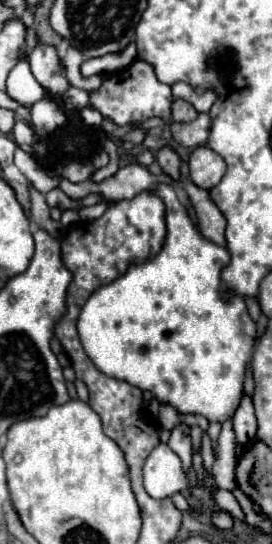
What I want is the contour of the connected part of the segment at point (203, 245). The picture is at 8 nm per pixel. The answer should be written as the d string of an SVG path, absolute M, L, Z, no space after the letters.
M157 184L151 192L165 202L167 238L163 250L145 264L129 266L119 280L101 286L89 296L77 320L79 338L83 350L103 374L147 390L159 402L167 402L183 414L201 414L209 422L225 422L233 416L243 394L245 364L251 360L255 322L249 318L243 298L233 298L229 304L219 298L221 268L229 264L229 252L197 232L187 210L179 204L173 186Z

